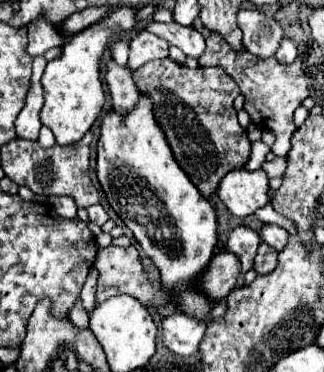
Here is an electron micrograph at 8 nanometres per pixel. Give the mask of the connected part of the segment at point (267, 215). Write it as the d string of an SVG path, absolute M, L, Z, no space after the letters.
M266 203L262 209L258 209L256 213L254 213L260 221L264 221L264 223L276 223L276 225L280 225L280 227L284 227L286 231L290 231L290 233L294 233L294 225L286 219L286 217L282 217L282 215L278 215L274 209L272 209L272 205L270 203Z

